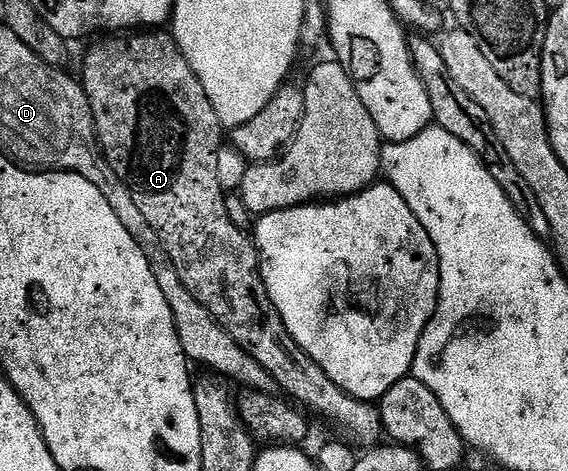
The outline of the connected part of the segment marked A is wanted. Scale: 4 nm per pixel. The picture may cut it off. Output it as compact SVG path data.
M143 29L138 33L115 33L110 37L100 38L103 39L100 43L95 43L88 49L87 56L83 59L81 82L85 97L89 97L89 109L93 113L93 121L95 122L95 135L99 138L99 147L103 150L103 156L106 157L107 163L113 169L115 176L129 189L133 201L137 201L137 209L141 209L145 221L149 221L153 233L157 233L159 244L167 250L167 255L173 261L175 272L181 277L185 289L189 289L189 293L193 293L195 300L201 305L205 305L205 309L209 309L211 316L242 345L245 353L249 353L249 357L253 357L253 361L257 361L257 365L261 365L261 369L265 369L269 373L269 377L273 377L276 388L288 400L298 404L300 408L306 409L308 412L316 411L317 414L324 415L329 422L336 423L348 435L344 436L352 444L358 445L363 449L370 449L376 446L385 435L378 406L375 403L367 403L363 399L353 397L349 393L345 393L337 385L333 385L333 381L329 381L329 377L325 377L325 369L321 369L321 365L317 365L317 361L313 361L301 349L301 345L297 345L297 341L293 341L289 329L285 329L285 321L281 321L281 313L277 313L273 301L269 301L269 293L265 289L265 281L259 272L259 251L255 247L255 240L248 232L237 229L237 225L233 225L233 221L229 221L227 195L224 192L221 181L217 181L217 153L225 145L223 122L217 117L217 109L213 109L209 97L205 97L205 89L202 87L197 73L193 73L189 61L185 61L181 49L176 45L174 34L167 32L166 35L165 32L166 30L163 29Z

